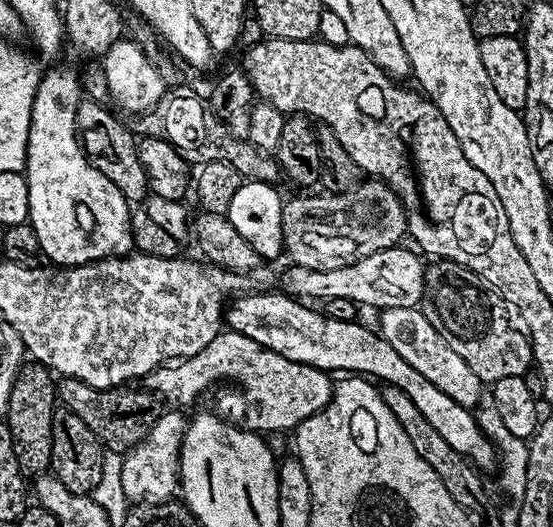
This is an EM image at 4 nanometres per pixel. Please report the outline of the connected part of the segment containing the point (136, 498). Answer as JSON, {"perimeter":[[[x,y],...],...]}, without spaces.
{"perimeter":[[[168,409],[161,413],[144,441],[123,455],[122,487],[129,503],[167,502],[177,493],[180,481],[180,449],[184,443],[184,433],[188,430],[189,419],[183,418],[179,409]]]}

